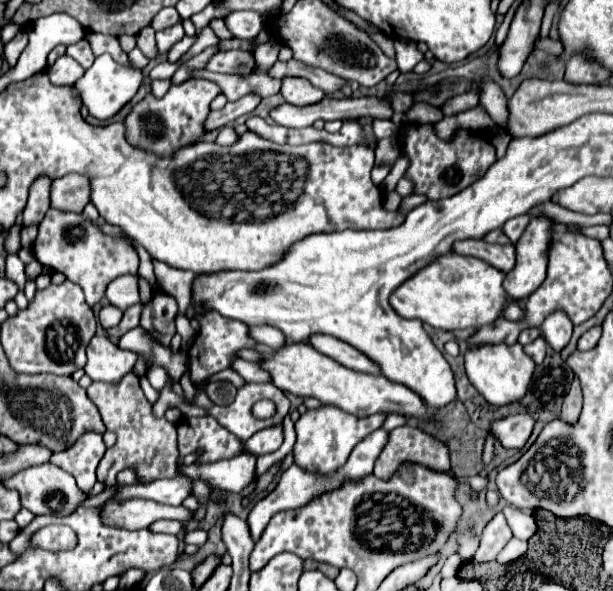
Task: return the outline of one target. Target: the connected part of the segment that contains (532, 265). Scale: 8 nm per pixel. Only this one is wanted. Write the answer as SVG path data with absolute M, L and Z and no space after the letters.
M532 218L516 242L516 266L504 278L504 290L512 300L528 298L546 278L550 220Z

